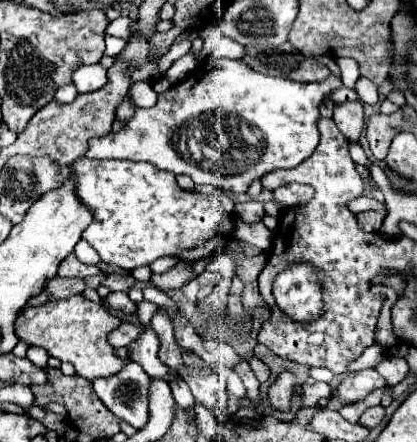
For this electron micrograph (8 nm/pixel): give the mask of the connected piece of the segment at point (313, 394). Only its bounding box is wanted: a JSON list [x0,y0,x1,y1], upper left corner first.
[302,379,332,407]

